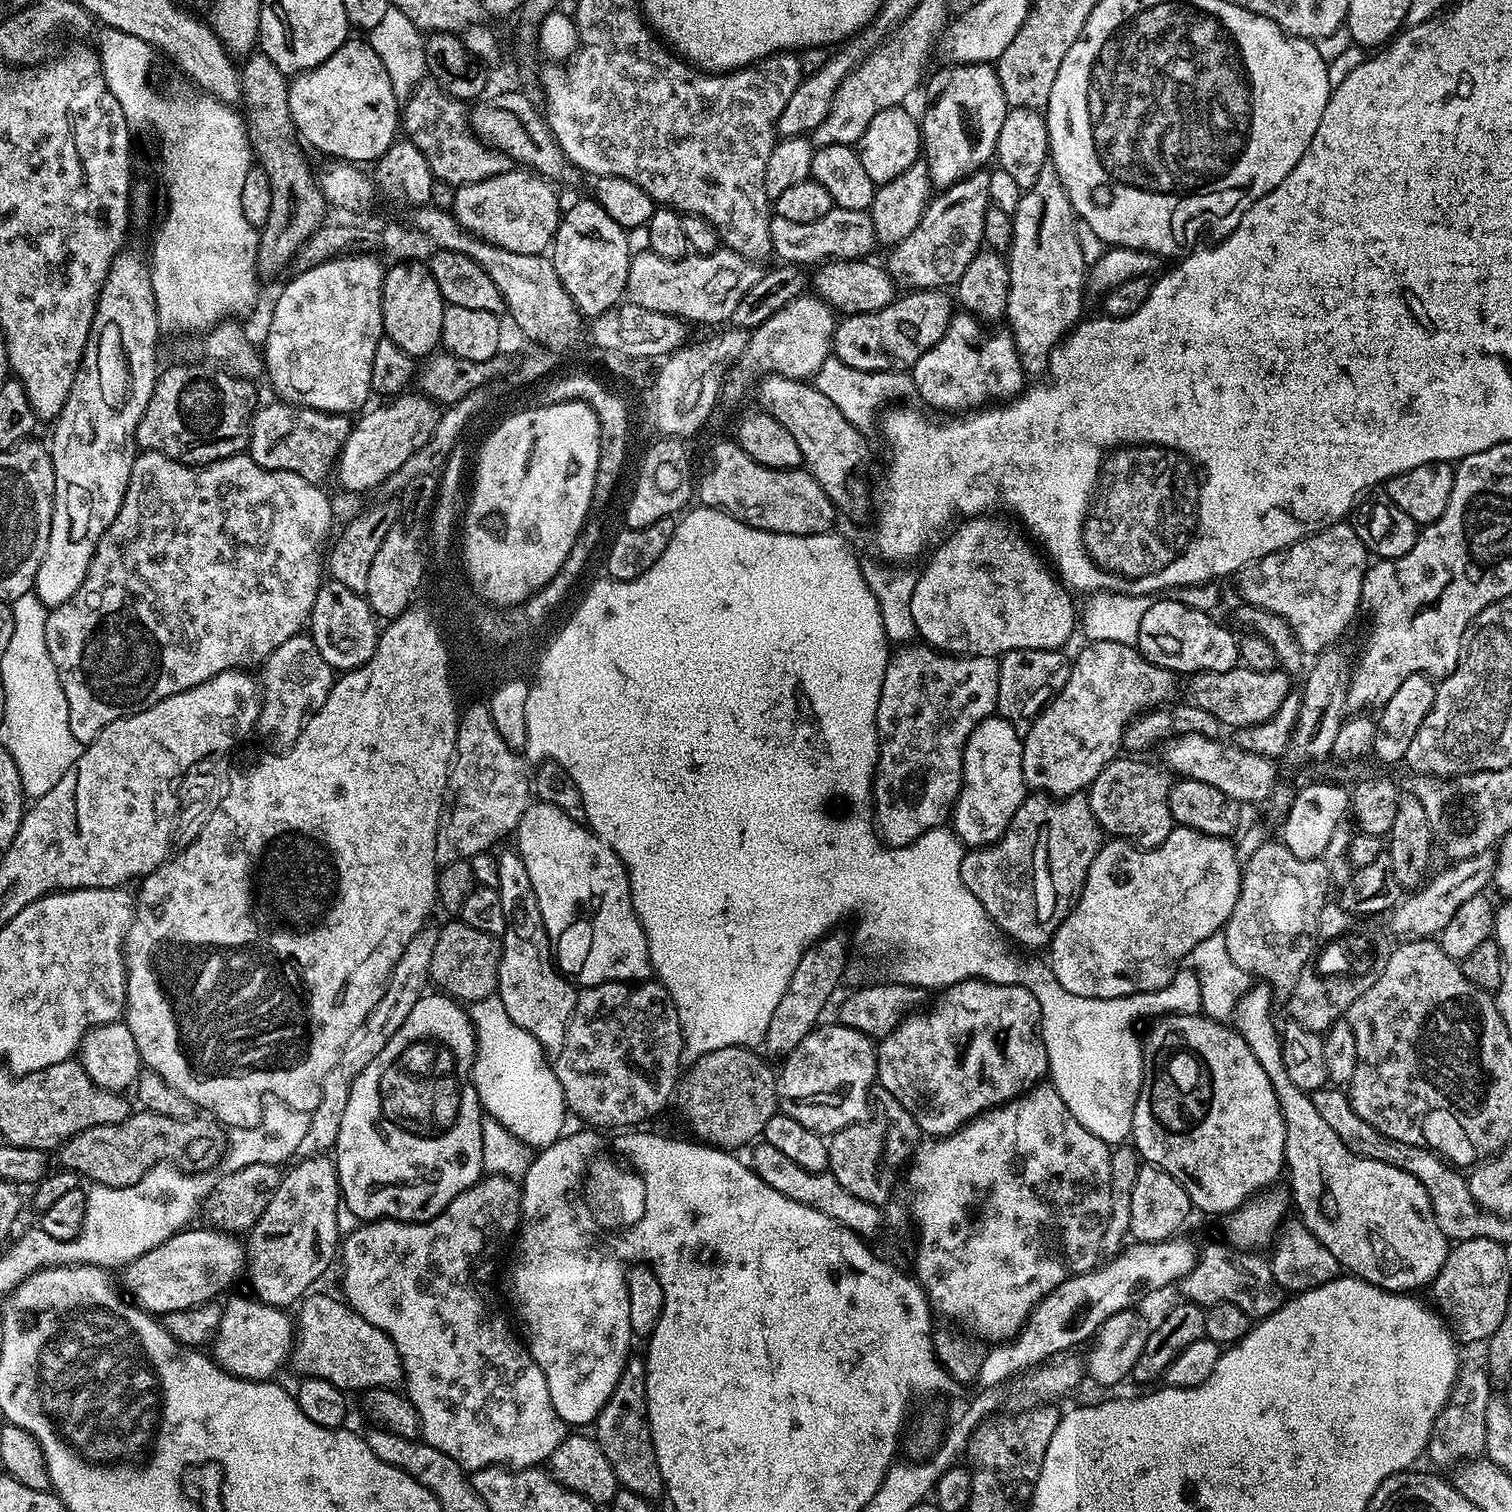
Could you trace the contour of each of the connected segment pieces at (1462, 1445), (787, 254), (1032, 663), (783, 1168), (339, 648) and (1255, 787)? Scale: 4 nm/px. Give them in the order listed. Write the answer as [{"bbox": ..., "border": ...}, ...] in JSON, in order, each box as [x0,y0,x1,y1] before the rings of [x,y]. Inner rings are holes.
[{"bbox":[1426,1367,1494,1469],"border":[[[1461,1367],[1448,1405],[1437,1416],[1436,1425],[1432,1428],[1426,1449],[1427,1459],[1432,1459],[1440,1468],[1455,1469],[1461,1462],[1471,1462],[1485,1455],[1486,1406],[1494,1398],[1491,1386],[1490,1377],[1483,1367]]]},{"bbox":[770,205,878,266],"border":[[[833,205],[829,214],[815,222],[798,223],[773,215],[770,222],[770,240],[775,257],[799,266],[820,264],[830,259],[856,260],[869,257],[878,244],[873,220],[868,212],[846,210]]]},{"bbox":[996,648,1072,726],"border":[[[1015,648],[999,657],[996,712],[1003,720],[1024,726],[1044,711],[1044,707],[1060,693],[1070,678],[1072,660],[1064,654],[1054,648]]]},{"bbox":[750,1142,884,1242],"border":[[[763,1142],[757,1143],[752,1150],[752,1160],[750,1159],[752,1171],[762,1178],[762,1182],[778,1190],[778,1194],[826,1214],[826,1218],[846,1226],[855,1236],[865,1241],[872,1242],[872,1239],[879,1234],[880,1227],[884,1224],[884,1216],[880,1213],[883,1211],[875,1204],[862,1202],[862,1198],[854,1198],[854,1194],[850,1194],[850,1190],[845,1190],[831,1172],[802,1170],[798,1162],[793,1162],[788,1155],[781,1154],[775,1146]]]},{"bbox":[307,578,378,673],"border":[[[328,578],[321,583],[314,598],[307,627],[314,646],[318,646],[318,654],[326,658],[333,670],[345,673],[351,672],[353,668],[361,668],[365,662],[371,660],[378,639],[376,623],[378,617],[361,593],[350,590],[350,586],[342,586],[342,582]]]},{"bbox":[1163,734,1278,806],"border":[[[1196,734],[1178,736],[1163,745],[1163,767],[1169,773],[1186,780],[1210,782],[1210,786],[1222,790],[1222,794],[1226,794],[1244,806],[1256,804],[1259,800],[1260,803],[1267,801],[1272,795],[1272,789],[1278,783],[1276,768],[1272,765],[1275,763],[1269,757],[1250,754],[1242,750],[1235,742],[1223,744],[1222,741],[1223,739],[1220,738],[1208,740],[1205,736]]]}]

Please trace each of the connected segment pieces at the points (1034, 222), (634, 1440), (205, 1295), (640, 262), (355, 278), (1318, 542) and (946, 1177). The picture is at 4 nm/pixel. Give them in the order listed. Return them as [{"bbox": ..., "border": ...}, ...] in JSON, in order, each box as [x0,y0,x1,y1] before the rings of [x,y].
[{"bbox":[1006,162,1086,377],"border":[[[1052,162],[1044,164],[1034,186],[1021,195],[1012,213],[1014,238],[1006,253],[1010,270],[1006,320],[1012,323],[1010,331],[1029,377],[1047,373],[1053,350],[1085,315],[1086,265],[1082,258],[1082,242],[1078,242],[1077,223],[1078,217],[1064,181]]]},{"bbox":[594,1358,664,1501],"border":[[[629,1358],[614,1394],[602,1406],[594,1421],[594,1439],[600,1444],[602,1454],[610,1462],[620,1488],[634,1490],[647,1500],[655,1501],[656,1495],[664,1492],[662,1470],[658,1470],[658,1458],[654,1454],[652,1431],[648,1421],[648,1403],[646,1402],[646,1366],[643,1359]]]},{"bbox":[122,1226,246,1314],"border":[[[189,1226],[182,1232],[176,1232],[162,1246],[156,1246],[134,1262],[130,1262],[124,1269],[122,1288],[134,1301],[137,1308],[153,1314],[167,1314],[193,1308],[199,1304],[215,1301],[236,1279],[243,1277],[246,1272],[246,1248],[240,1244],[235,1235],[230,1232],[221,1232],[211,1226],[196,1228]]]},{"bbox":[626,246,758,324],"border":[[[721,246],[715,252],[703,254],[687,254],[680,260],[660,257],[651,250],[632,256],[628,267],[628,287],[626,296],[629,301],[648,310],[664,312],[671,316],[683,318],[685,321],[697,320],[700,324],[720,324],[731,321],[738,302],[758,279],[757,265],[748,260],[742,253],[734,252],[727,246]]]},{"bbox":[262,254,386,414],"border":[[[372,254],[339,256],[312,270],[295,273],[281,290],[272,308],[268,337],[262,343],[264,372],[281,401],[317,408],[320,412],[353,414],[359,413],[368,396],[373,395],[370,366],[374,366],[374,346],[384,336],[382,286],[386,271],[385,265],[380,265],[374,257]]]},{"bbox":[1238,523,1369,654],"border":[[[1351,523],[1332,524],[1281,552],[1264,556],[1259,562],[1241,568],[1238,573],[1240,592],[1244,595],[1241,597],[1245,604],[1253,604],[1278,614],[1290,626],[1290,630],[1294,630],[1294,638],[1298,638],[1300,651],[1315,654],[1324,648],[1333,647],[1339,641],[1336,639],[1351,626],[1352,619],[1356,616],[1356,608],[1358,612],[1361,607],[1362,582],[1369,563],[1369,550],[1358,538]]]},{"bbox":[907,1082,1110,1346],"border":[[[1041,1082],[1035,1088],[1001,1104],[999,1108],[989,1108],[981,1116],[968,1121],[963,1128],[953,1132],[951,1136],[929,1139],[920,1149],[916,1148],[914,1155],[907,1165],[908,1188],[912,1191],[910,1201],[911,1217],[918,1229],[916,1244],[916,1272],[915,1279],[919,1280],[921,1288],[928,1296],[928,1303],[932,1305],[933,1313],[945,1316],[945,1321],[968,1320],[973,1333],[979,1339],[995,1346],[1016,1336],[1024,1328],[1028,1316],[1063,1280],[1070,1276],[1080,1276],[1083,1272],[1093,1271],[1102,1256],[1102,1238],[1108,1225],[1110,1214],[1110,1145],[1102,1142],[1102,1138],[1094,1138],[1070,1110],[1066,1110],[1066,1102],[1052,1087],[1051,1083]]]}]

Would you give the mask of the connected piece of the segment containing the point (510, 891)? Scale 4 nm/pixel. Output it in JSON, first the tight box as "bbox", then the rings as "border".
{"bbox":[494,850,578,1058],"border":[[[515,850],[495,853],[494,859],[495,887],[500,890],[502,910],[506,914],[496,983],[498,995],[502,1006],[506,1006],[506,1014],[510,1014],[518,1026],[534,1034],[545,1056],[554,1058],[566,1042],[566,1030],[578,992],[573,981],[558,971],[554,945],[542,922],[542,910],[538,910],[538,898],[534,894],[534,886],[530,886],[530,874],[526,874],[526,862],[522,862],[519,852]]]}

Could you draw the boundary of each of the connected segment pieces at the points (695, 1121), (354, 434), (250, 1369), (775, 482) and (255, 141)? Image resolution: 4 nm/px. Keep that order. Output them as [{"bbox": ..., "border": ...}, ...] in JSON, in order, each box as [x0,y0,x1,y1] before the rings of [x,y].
[{"bbox":[678,1046,778,1150],"border":[[[738,1046],[710,1050],[710,1054],[691,1061],[690,1067],[678,1096],[684,1099],[684,1116],[701,1141],[721,1150],[737,1150],[763,1137],[766,1122],[778,1111],[775,1067],[771,1068],[751,1047]]]},{"bbox":[334,394,438,492],"border":[[[401,394],[389,399],[373,412],[365,411],[359,417],[361,420],[357,419],[353,423],[334,469],[335,479],[340,479],[346,491],[368,492],[371,488],[379,489],[385,478],[397,472],[402,462],[406,462],[406,458],[417,452],[434,434],[438,419],[437,405],[423,394],[408,395]]]},{"bbox":[214,1295,294,1381],"border":[[[251,1295],[234,1297],[222,1308],[220,1330],[214,1341],[216,1363],[241,1380],[271,1381],[294,1347],[294,1320],[288,1315],[285,1309],[264,1304]]]},{"bbox":[698,440,838,536],"border":[[[724,440],[712,456],[708,473],[698,480],[698,500],[706,508],[718,508],[758,530],[778,534],[817,536],[835,529],[838,509],[812,473],[803,467],[762,466],[743,452],[739,444]]]},{"bbox":[239,54,330,277],"border":[[[263,54],[249,55],[243,61],[239,73],[242,104],[243,107],[248,107],[248,141],[252,143],[252,151],[259,167],[264,168],[266,174],[270,174],[272,187],[270,218],[259,229],[256,271],[261,277],[272,276],[291,265],[292,256],[316,228],[325,223],[324,211],[329,211],[330,205],[324,199],[314,172],[308,169],[308,160],[303,152],[305,149],[297,139],[298,133],[288,105],[289,77]]]}]

